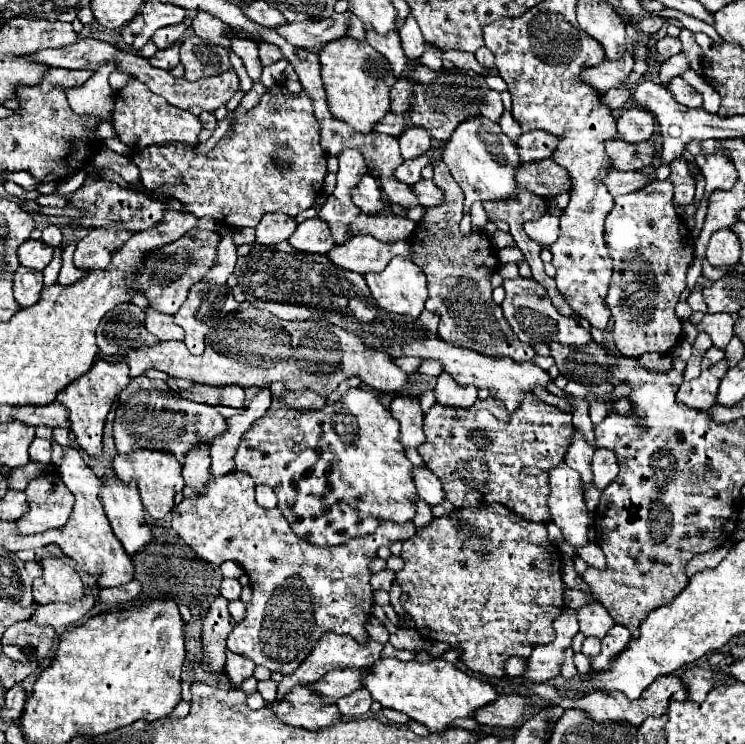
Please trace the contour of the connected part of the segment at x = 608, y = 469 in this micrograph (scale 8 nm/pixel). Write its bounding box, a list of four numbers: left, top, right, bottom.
[591,448,619,490]

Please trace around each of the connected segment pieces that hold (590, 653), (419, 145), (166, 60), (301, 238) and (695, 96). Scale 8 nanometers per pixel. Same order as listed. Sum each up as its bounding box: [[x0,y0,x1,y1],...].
[[583,638,601,658],[399,126,431,160],[149,44,179,70],[289,216,335,254],[665,76,701,108]]

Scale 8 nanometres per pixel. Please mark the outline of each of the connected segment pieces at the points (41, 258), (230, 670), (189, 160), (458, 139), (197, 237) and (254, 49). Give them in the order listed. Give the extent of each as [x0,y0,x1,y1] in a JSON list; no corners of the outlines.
[[17,240,53,270],[225,652,255,688],[133,84,327,228],[443,116,519,212],[135,230,221,314],[232,37,259,82]]

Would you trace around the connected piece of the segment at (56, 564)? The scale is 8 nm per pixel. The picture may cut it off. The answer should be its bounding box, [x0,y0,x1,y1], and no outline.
[33,558,83,602]

